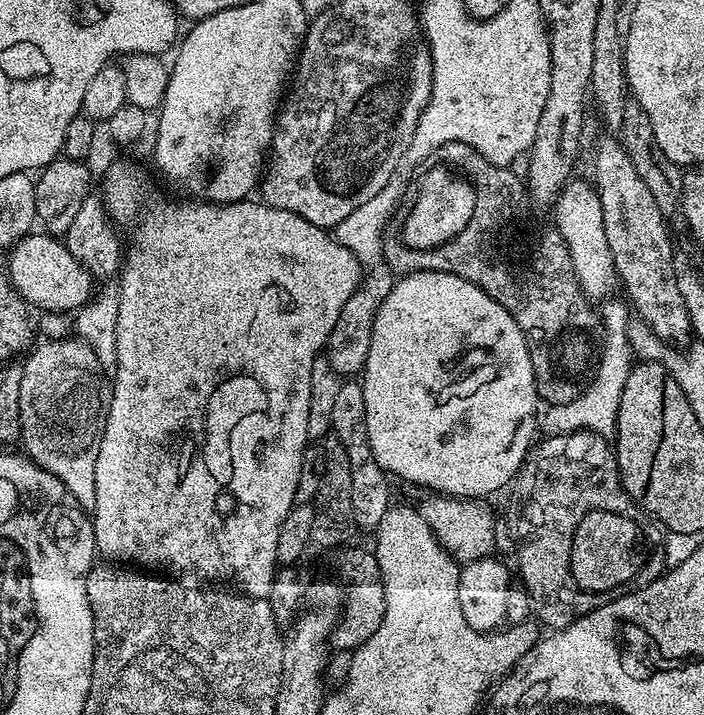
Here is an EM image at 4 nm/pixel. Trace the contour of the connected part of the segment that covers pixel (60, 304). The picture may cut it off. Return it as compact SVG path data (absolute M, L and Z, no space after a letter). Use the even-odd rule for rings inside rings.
M29 234L13 244L7 253L8 279L18 294L33 309L45 312L75 313L77 308L88 303L94 296L92 275L70 254L70 250L55 236Z

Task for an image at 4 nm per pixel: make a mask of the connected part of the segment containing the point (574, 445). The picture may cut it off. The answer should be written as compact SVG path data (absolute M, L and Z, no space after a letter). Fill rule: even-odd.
M581 433L549 436L541 441L530 452L532 498L516 500L512 504L512 516L516 519L512 536L517 540L516 564L524 579L520 580L528 592L535 619L545 629L555 630L570 626L579 616L602 606L605 597L595 592L583 592L574 582L570 568L566 568L564 558L554 562L552 554L536 554L536 516L540 516L544 524L552 524L552 532L556 532L560 540L568 540L568 550L571 551L574 530L586 514L594 510L606 510L608 513L618 510L618 473L615 459L598 462L590 457L590 452L582 445ZM536 508L540 508L540 512L536 512Z

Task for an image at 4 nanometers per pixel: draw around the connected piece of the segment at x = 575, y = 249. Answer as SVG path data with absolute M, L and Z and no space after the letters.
M573 178L565 184L564 191L557 196L554 211L556 211L554 227L560 231L570 250L570 258L574 262L574 270L582 290L589 300L603 301L609 295L607 292L612 288L612 280L614 284L616 268L612 265L610 246L606 242L606 230L602 222L602 202L599 194L589 181L587 184L584 180Z

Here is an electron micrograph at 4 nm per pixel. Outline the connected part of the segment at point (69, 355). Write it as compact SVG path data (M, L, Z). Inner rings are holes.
M79 338L45 339L41 343L37 343L23 361L24 373L18 398L22 448L28 459L42 466L42 470L57 476L62 486L66 486L66 490L74 494L76 501L86 510L92 510L96 507L94 466L98 466L98 450L110 414L113 381L98 362L98 354L94 354L92 347L84 340Z

